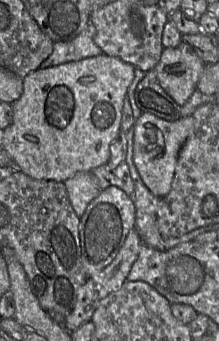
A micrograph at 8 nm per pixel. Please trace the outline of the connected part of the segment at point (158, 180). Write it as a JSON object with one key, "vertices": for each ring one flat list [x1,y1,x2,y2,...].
{"vertices":[[142,113,135,120,133,161,143,182,155,196,164,198,170,192,179,152,192,133,193,127,192,115,169,122,149,113]]}

